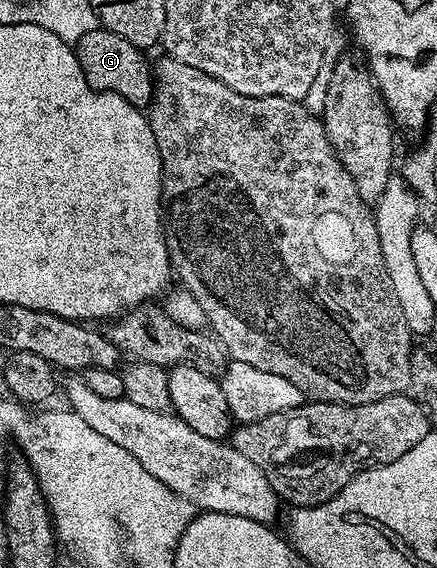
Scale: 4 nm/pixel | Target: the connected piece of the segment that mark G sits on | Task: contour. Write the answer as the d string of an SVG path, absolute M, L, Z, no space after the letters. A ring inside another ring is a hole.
M98 28L87 32L87 36L80 38L75 43L75 49L77 59L79 60L79 68L92 90L106 90L112 94L118 94L119 96L123 96L123 100L127 100L138 108L148 107L149 103L153 101L153 72L151 62L150 59L145 59L146 55L138 50L135 44L123 40L123 36L115 36L115 32Z

